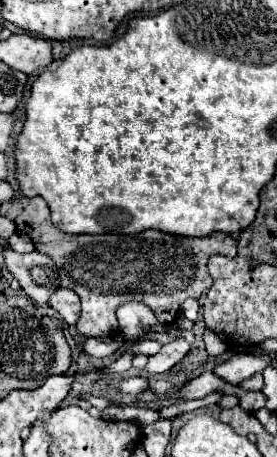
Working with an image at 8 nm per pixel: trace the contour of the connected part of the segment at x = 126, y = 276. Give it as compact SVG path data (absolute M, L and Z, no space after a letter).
M41 196L31 198L31 204L17 216L17 230L29 234L35 250L47 254L59 270L61 286L73 290L81 298L81 318L77 330L85 336L117 334L115 308L139 300L147 304L161 324L171 324L183 300L199 298L211 284L207 272L209 254L237 254L237 240L223 232L213 232L205 238L173 236L157 230L141 234L65 234L51 224L49 206Z

